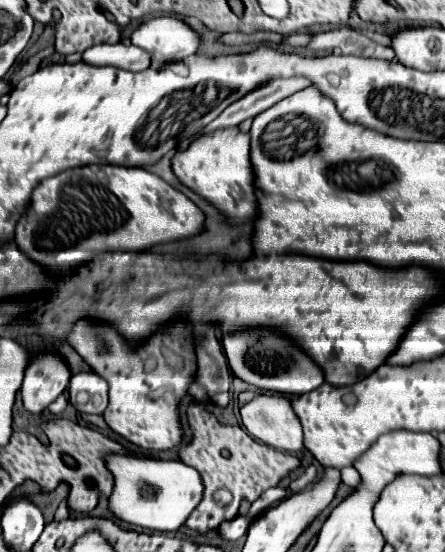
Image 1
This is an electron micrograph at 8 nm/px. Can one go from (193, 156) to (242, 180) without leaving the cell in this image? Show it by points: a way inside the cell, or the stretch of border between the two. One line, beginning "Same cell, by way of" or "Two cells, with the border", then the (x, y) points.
Same cell, by way of (209, 159), (218, 173), (241, 179)

